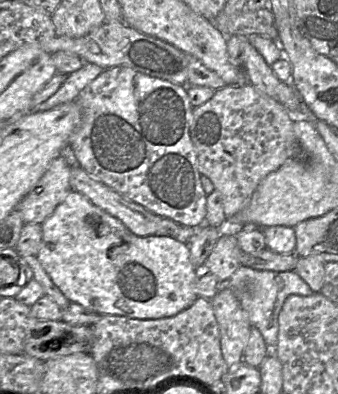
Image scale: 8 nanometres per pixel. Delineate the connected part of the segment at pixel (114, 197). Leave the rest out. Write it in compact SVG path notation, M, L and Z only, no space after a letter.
M80 166L71 168L70 185L72 190L86 196L95 206L120 219L120 221L137 236L167 236L189 245L192 238L196 236L202 228L202 226L185 226L152 213L143 206L123 197L107 185L94 179Z

